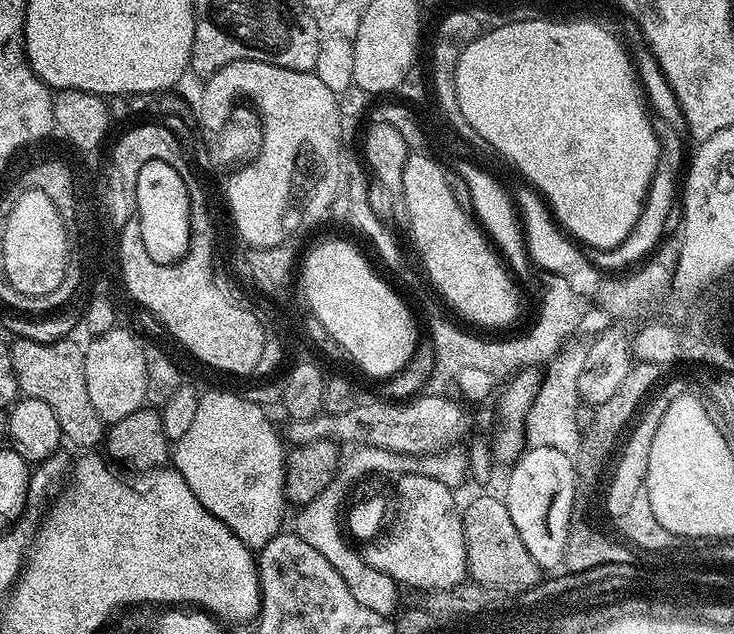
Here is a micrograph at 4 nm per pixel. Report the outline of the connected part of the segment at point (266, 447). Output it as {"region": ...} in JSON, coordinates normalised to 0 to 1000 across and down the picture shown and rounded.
{"region":[[[311,615],[277,620],[259,678],[253,678],[253,685],[238,696],[232,719],[240,743],[248,748],[253,767],[259,767],[279,804],[298,817],[326,852],[339,861],[358,861],[383,838],[381,812],[390,797],[390,707],[384,694],[381,702],[365,659],[360,647],[322,631]]]}

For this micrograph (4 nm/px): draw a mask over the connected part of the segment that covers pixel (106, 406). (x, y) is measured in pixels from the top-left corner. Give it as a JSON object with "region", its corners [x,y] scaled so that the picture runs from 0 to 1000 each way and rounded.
{"region":[[[154,514],[138,524],[114,555],[114,595],[117,615],[128,647],[143,666],[157,666],[172,659],[198,636],[202,621],[200,571],[196,563],[198,544],[185,538],[185,530],[174,517]]]}

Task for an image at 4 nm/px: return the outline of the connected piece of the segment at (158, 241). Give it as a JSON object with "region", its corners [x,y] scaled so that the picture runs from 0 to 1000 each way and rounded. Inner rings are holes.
{"region":[[[223,254],[199,256],[188,271],[185,309],[199,401],[217,416],[240,416],[256,399],[260,379],[260,315],[248,276]]]}

